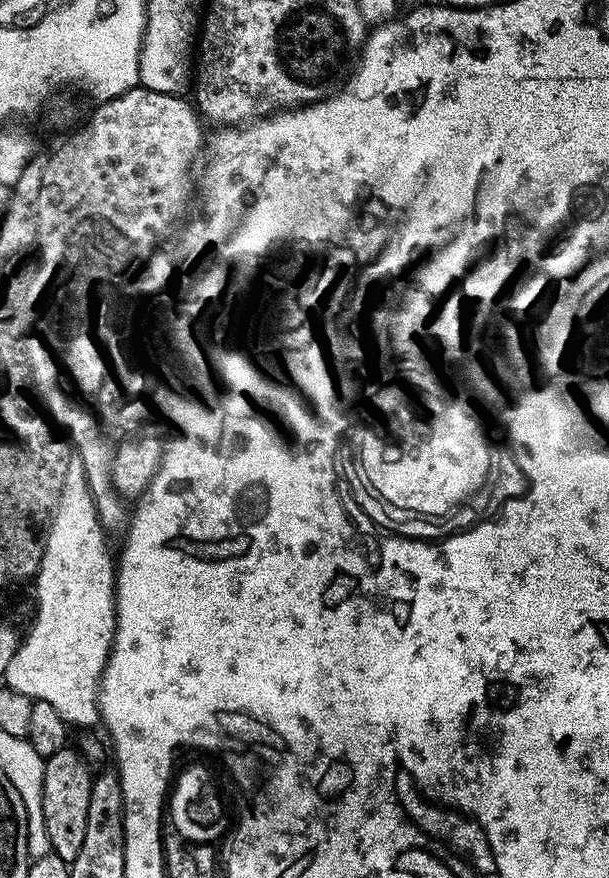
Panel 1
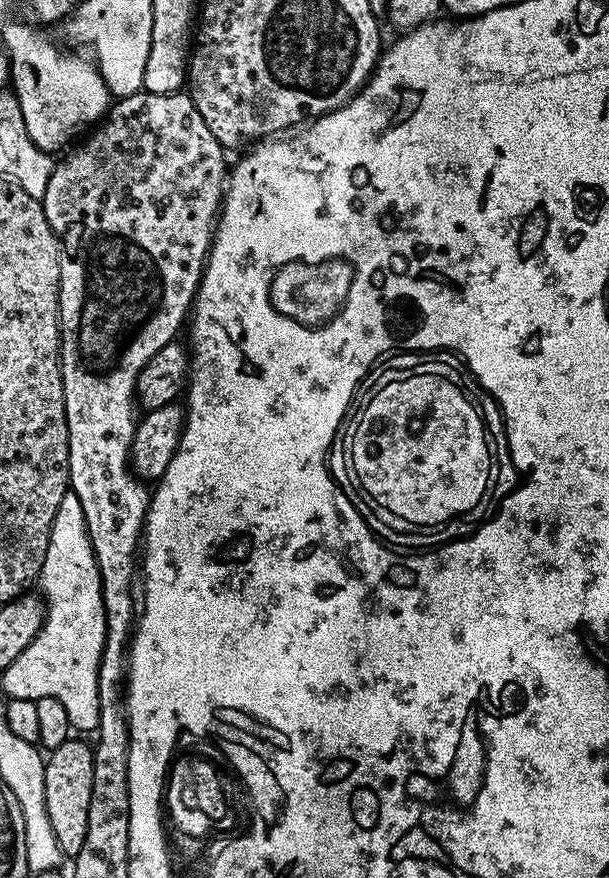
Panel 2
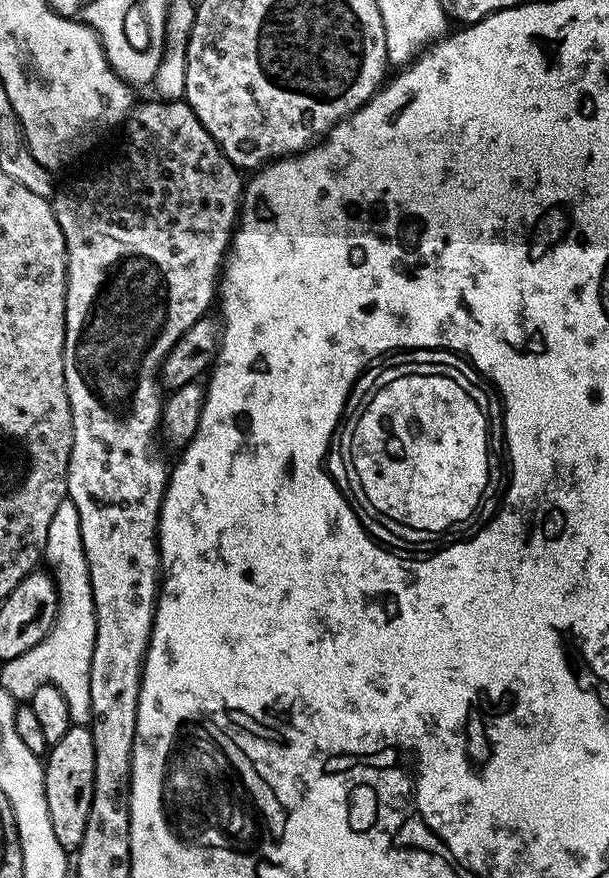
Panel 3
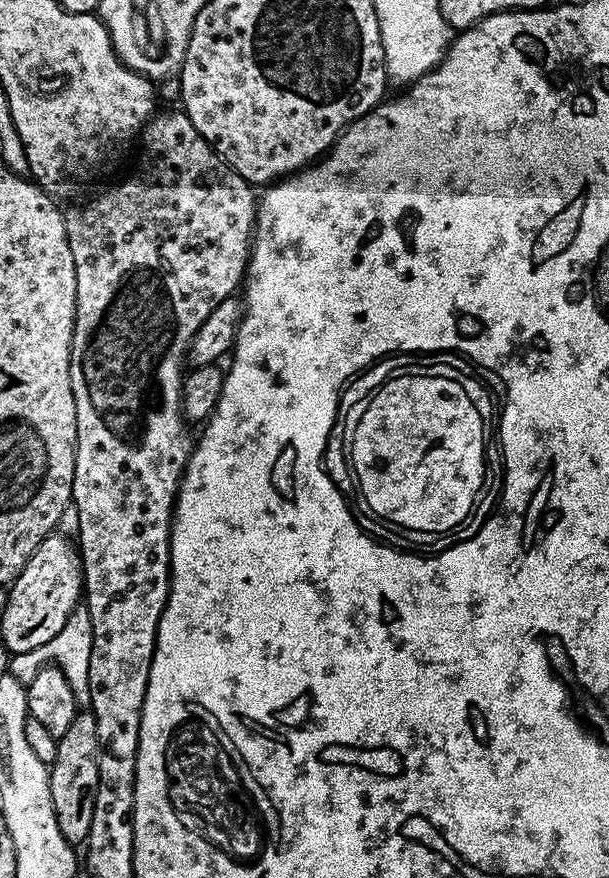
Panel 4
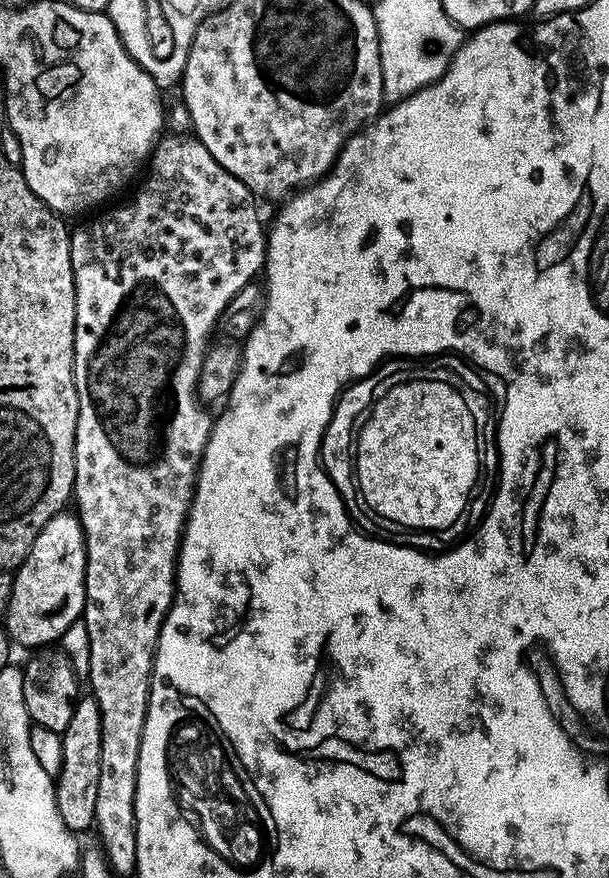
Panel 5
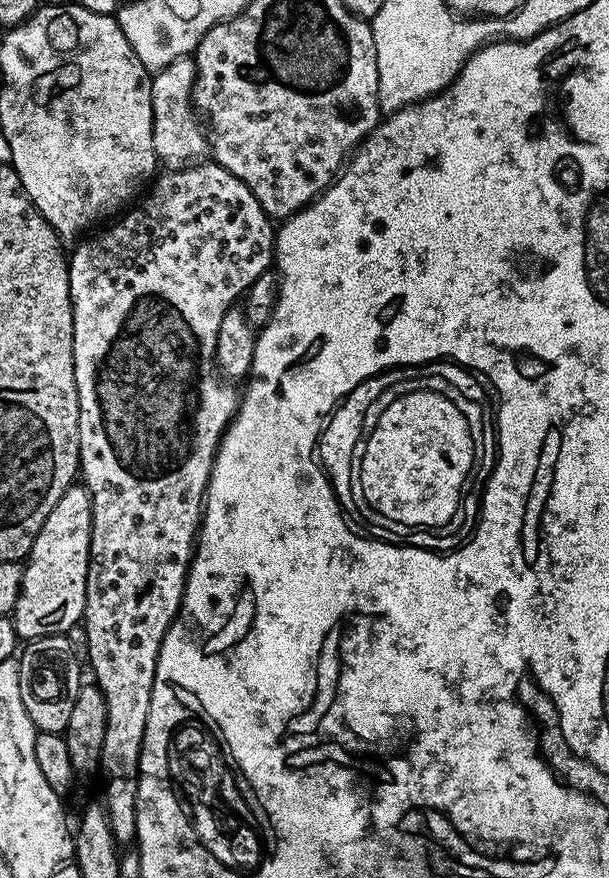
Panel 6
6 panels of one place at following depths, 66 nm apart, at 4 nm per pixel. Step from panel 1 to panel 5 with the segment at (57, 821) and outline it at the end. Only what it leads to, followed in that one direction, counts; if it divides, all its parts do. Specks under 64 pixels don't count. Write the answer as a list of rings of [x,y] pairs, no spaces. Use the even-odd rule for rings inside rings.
[[[77,699],[70,726],[61,735],[61,748],[62,766],[54,780],[58,814],[62,814],[62,822],[66,822],[71,832],[83,834],[96,822],[94,806],[98,802],[98,774],[102,770],[102,714],[96,700]]]

